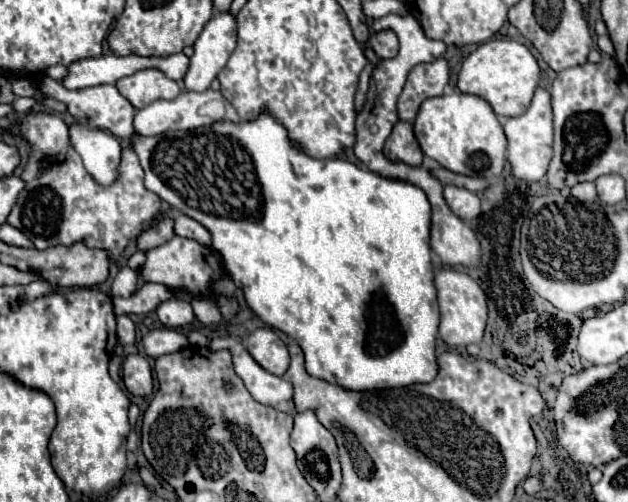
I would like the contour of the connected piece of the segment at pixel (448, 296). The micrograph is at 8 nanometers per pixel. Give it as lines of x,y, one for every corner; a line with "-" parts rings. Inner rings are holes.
440,269
434,275
434,283
436,283
438,307
440,307
438,333
442,341
448,343
450,347
466,347
470,343
480,343
488,319
488,307
486,307
486,295
478,287
478,283
470,275
454,269

